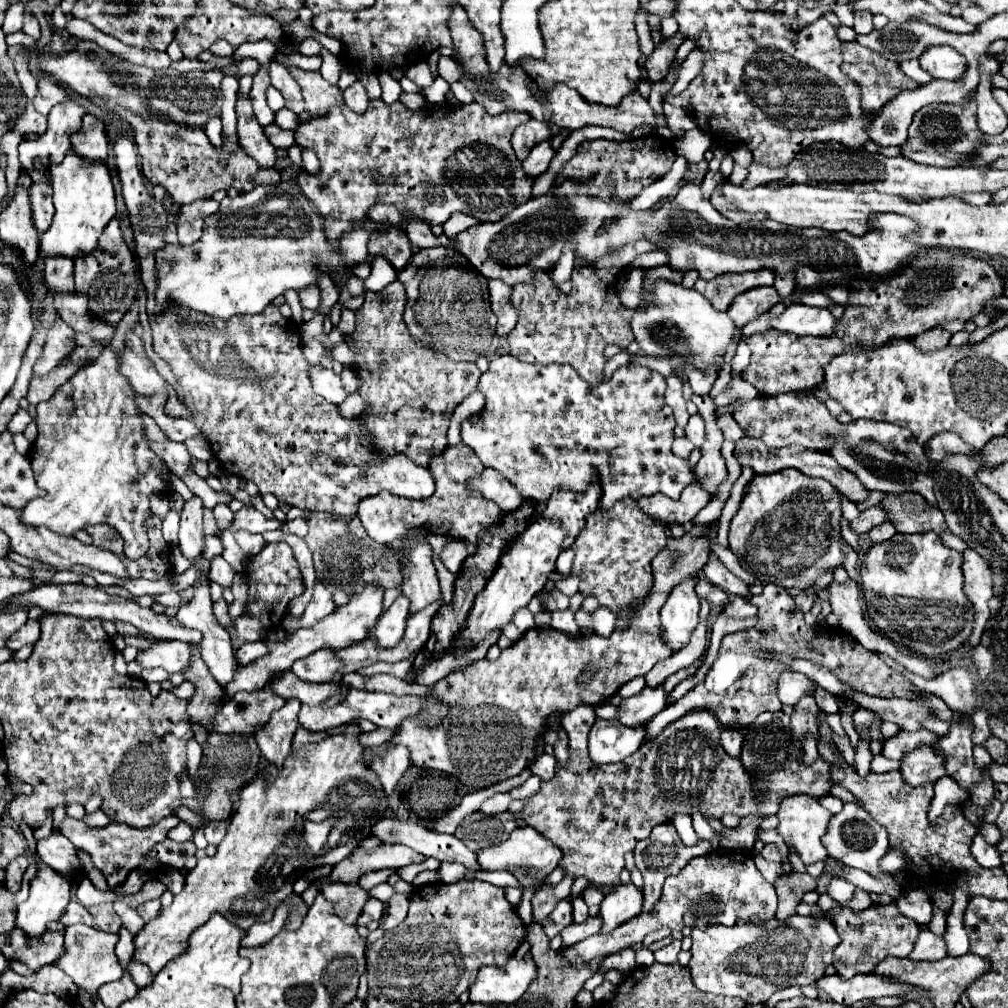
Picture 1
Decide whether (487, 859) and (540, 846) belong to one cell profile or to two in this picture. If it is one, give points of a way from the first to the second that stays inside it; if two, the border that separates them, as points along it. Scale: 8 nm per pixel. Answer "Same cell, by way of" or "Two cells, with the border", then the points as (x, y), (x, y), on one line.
Same cell, by way of (514, 855)

